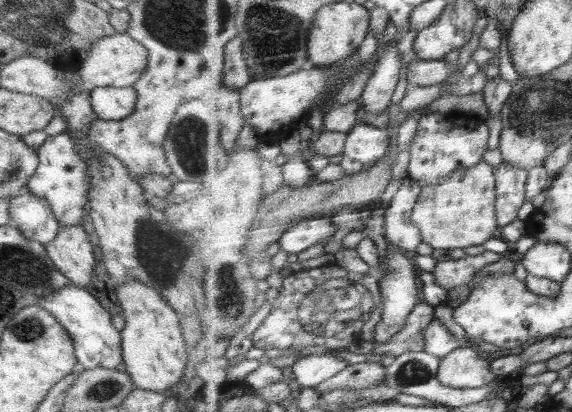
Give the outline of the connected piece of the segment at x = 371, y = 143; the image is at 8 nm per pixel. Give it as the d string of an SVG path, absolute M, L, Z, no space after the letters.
M359 123L349 134L344 155L372 166L388 155L389 147L391 139L385 127Z

